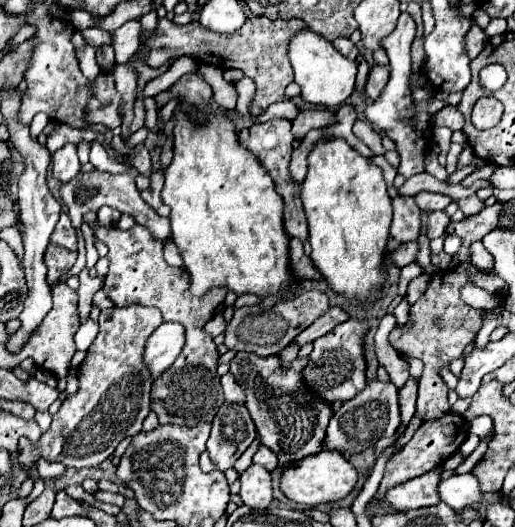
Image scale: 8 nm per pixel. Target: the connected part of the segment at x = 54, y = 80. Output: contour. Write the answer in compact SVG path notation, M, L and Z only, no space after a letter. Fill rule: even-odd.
M44 17L44 19L26 19L30 25L38 27L36 33L36 47L32 53L32 63L26 71L26 93L22 97L22 107L20 107L20 121L22 123L32 123L36 113L46 113L52 121L58 121L62 125L74 127L74 129L82 129L86 125L104 125L108 129L120 127L122 119L120 119L120 103L122 103L122 95L116 93L114 87L114 75L112 70L102 71L102 75L96 77L96 81L88 81L76 61L74 55L74 45L70 43L70 37L74 33L74 27L70 23L62 23L54 17ZM96 95L100 101L112 101L108 107L102 109L88 109L88 101L90 97Z

